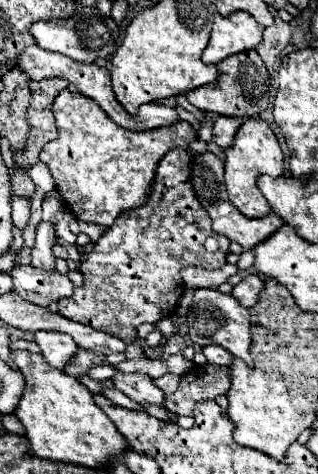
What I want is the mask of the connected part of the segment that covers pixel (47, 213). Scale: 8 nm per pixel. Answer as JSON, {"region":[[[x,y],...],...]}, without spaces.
{"region":[[[57,191],[51,193],[51,197],[47,197],[43,201],[43,217],[41,221],[49,221],[49,223],[57,223],[57,211],[63,209],[63,197],[57,195]]]}

